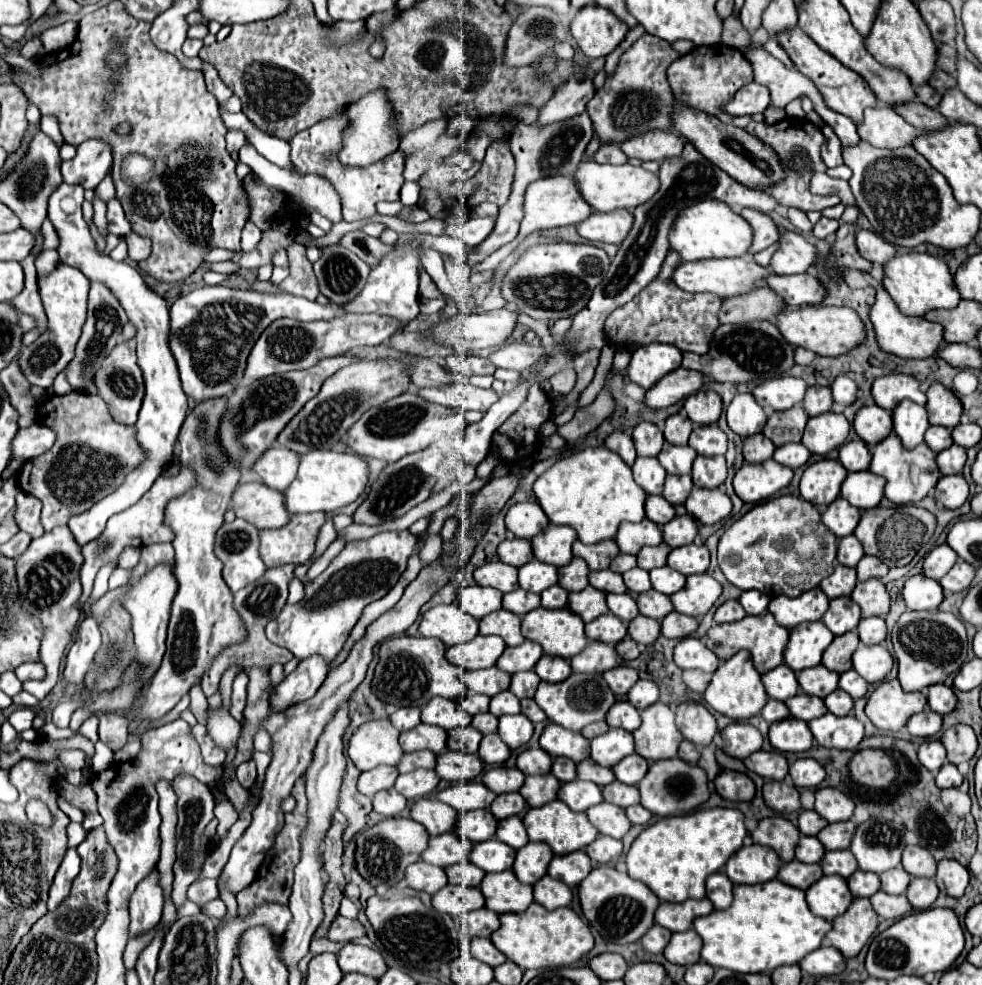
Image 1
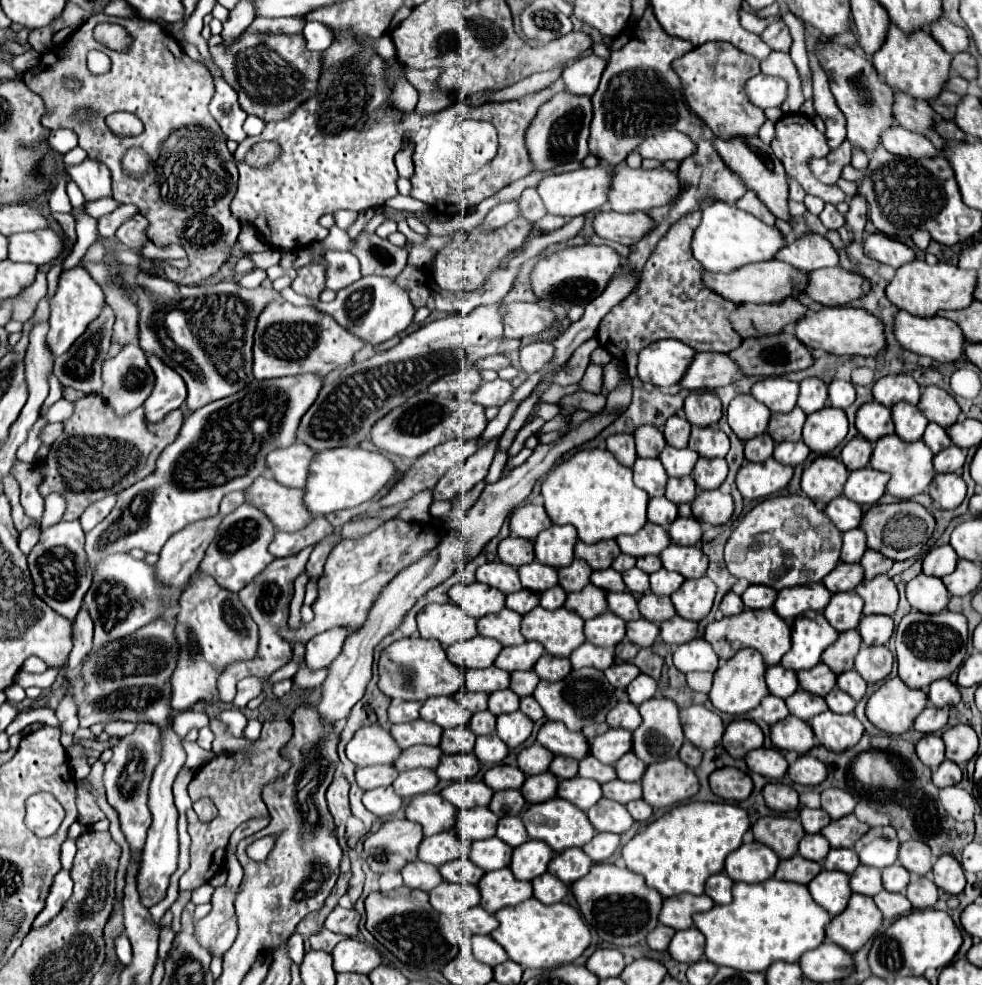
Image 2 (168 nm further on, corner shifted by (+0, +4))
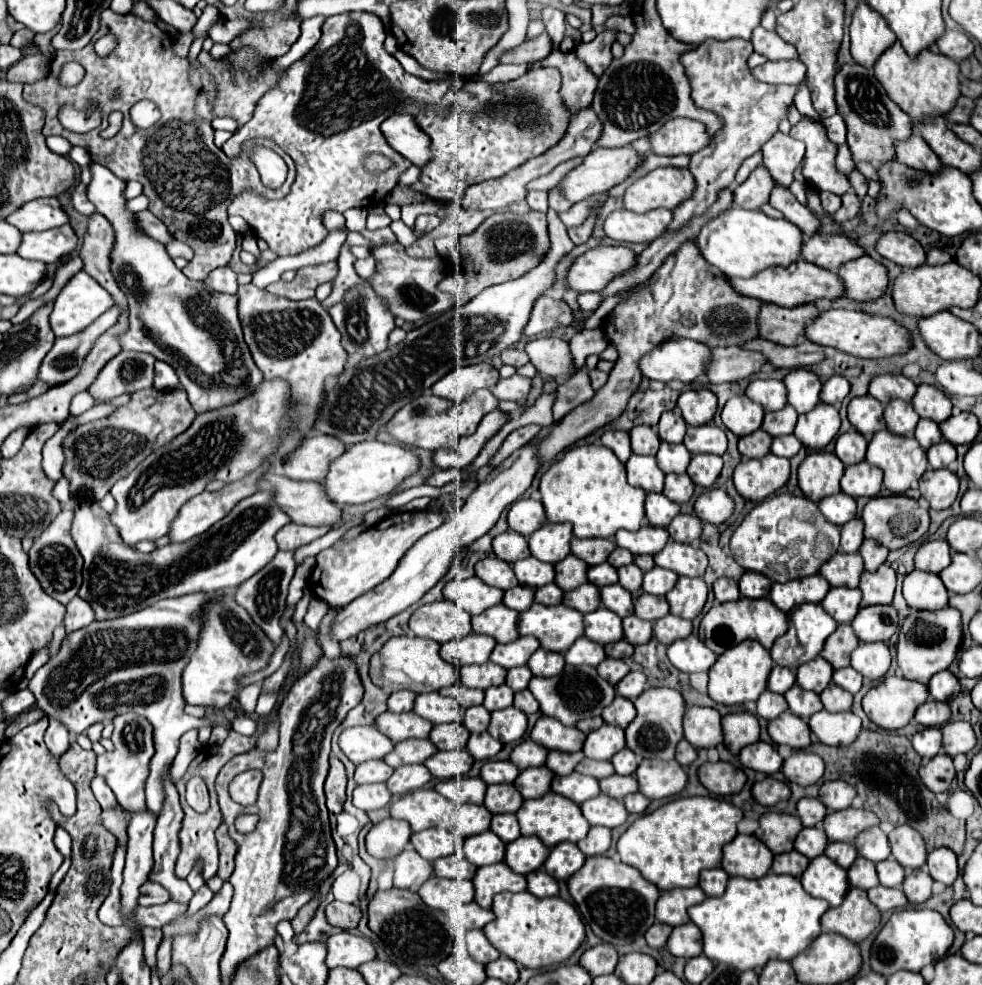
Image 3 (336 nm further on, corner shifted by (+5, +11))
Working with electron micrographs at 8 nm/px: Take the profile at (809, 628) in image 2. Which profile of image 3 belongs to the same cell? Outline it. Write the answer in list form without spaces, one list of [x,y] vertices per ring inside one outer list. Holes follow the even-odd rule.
[[[800,604],[798,608],[792,610],[792,616],[790,616],[790,630],[780,636],[774,646],[770,648],[770,654],[772,654],[772,660],[778,664],[778,666],[784,666],[784,668],[790,668],[790,670],[798,670],[798,666],[814,660],[820,652],[822,652],[822,646],[826,642],[826,638],[836,630],[836,620],[820,606],[820,604]]]

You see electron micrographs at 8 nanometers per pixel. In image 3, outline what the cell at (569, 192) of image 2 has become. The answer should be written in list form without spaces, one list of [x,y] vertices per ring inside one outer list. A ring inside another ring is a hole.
[[[622,146],[622,148],[594,148],[586,158],[584,162],[574,168],[560,184],[558,188],[564,190],[564,196],[570,200],[570,202],[580,202],[584,200],[586,196],[590,194],[596,194],[596,192],[608,192],[610,188],[614,188],[616,184],[624,182],[640,164],[642,164],[642,154],[638,154],[632,146]]]

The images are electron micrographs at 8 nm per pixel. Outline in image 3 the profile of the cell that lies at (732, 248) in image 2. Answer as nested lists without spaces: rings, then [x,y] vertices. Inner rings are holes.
[[[732,208],[708,222],[698,238],[702,256],[728,278],[750,278],[772,266],[790,266],[802,252],[802,230],[788,220],[768,218],[764,212]]]

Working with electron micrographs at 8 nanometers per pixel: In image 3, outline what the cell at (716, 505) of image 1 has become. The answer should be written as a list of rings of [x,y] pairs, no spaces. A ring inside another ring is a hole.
[[[710,488],[698,496],[698,500],[694,504],[694,512],[702,522],[718,526],[732,516],[734,500],[726,494],[726,490]]]

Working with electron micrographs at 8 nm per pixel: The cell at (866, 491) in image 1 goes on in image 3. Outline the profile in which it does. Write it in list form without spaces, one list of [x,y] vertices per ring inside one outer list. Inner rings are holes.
[[[868,462],[846,466],[846,472],[840,484],[842,484],[842,492],[850,494],[852,498],[858,498],[858,496],[876,498],[882,488],[882,470]]]

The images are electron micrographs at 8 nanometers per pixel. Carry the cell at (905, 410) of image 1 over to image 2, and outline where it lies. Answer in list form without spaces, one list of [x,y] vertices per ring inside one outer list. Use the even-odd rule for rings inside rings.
[[[897,403],[893,409],[893,423],[895,423],[895,433],[903,441],[919,441],[925,433],[927,419],[921,415],[921,411],[911,405],[911,403]]]

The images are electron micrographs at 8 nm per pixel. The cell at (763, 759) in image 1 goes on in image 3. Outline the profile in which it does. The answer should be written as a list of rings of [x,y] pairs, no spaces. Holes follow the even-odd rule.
[[[756,742],[752,746],[746,746],[740,752],[740,764],[746,768],[752,768],[756,772],[764,772],[764,774],[774,774],[780,770],[782,766],[782,758],[776,752],[776,748],[772,744],[766,742]]]

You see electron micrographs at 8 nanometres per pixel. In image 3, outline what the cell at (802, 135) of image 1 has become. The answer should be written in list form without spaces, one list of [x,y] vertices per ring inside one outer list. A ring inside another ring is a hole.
[[[802,118],[798,126],[792,126],[790,136],[806,144],[806,162],[802,174],[808,186],[814,186],[820,192],[828,190],[838,196],[850,190],[848,178],[842,172],[838,172],[834,162],[838,148],[834,142],[828,140],[822,122]]]

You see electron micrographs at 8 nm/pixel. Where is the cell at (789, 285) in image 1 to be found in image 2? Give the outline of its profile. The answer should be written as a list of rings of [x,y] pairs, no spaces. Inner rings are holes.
[[[829,267],[829,269],[817,269],[809,273],[809,281],[805,287],[805,293],[813,301],[821,305],[845,305],[857,297],[863,295],[863,277],[849,273],[841,267]]]

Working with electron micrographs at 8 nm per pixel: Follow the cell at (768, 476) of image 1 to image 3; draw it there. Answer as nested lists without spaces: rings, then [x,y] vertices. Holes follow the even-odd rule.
[[[766,454],[760,460],[742,458],[734,470],[734,486],[744,500],[762,502],[780,490],[790,476],[788,458]]]

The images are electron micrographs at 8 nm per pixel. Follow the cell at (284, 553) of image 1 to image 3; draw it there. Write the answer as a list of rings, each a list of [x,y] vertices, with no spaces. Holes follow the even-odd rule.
[[[290,524],[290,526],[284,526],[284,530],[280,530],[276,534],[276,542],[278,542],[278,548],[280,550],[296,550],[304,544],[310,544],[312,540],[324,536],[330,528],[328,526],[302,526],[302,524]]]

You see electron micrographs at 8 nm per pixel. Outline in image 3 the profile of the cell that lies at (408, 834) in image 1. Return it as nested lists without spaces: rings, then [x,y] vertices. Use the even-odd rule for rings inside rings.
[[[386,818],[372,826],[366,836],[366,848],[376,858],[394,858],[406,848],[410,834],[410,826],[404,820]]]

